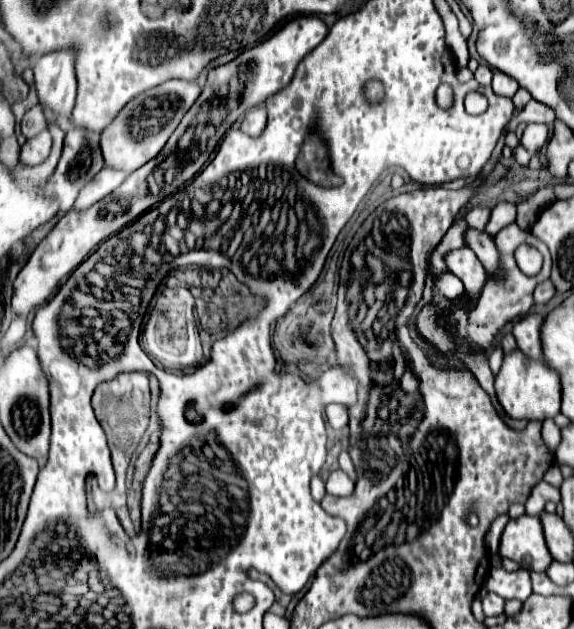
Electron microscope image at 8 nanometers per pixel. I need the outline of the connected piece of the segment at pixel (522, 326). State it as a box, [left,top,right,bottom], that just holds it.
[512,315,544,359]

